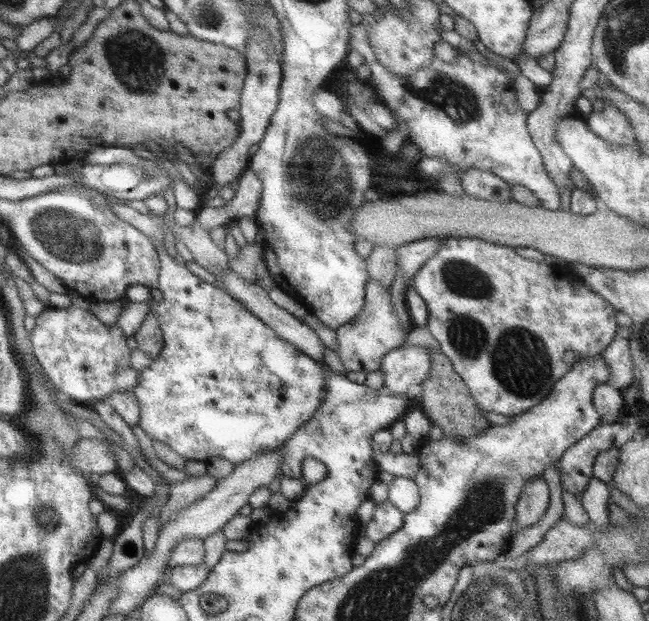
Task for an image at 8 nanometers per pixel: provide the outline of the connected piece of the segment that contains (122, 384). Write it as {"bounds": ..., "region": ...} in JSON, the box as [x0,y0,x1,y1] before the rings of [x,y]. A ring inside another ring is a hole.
{"bounds":[30,304,140,404],"region":[[[72,304],[71,307],[63,310],[48,307],[40,313],[36,318],[36,327],[30,340],[34,347],[34,355],[52,385],[63,397],[70,397],[80,404],[88,400],[103,399],[106,401],[114,392],[132,391],[140,381],[140,374],[130,364],[130,355],[133,350],[126,344],[128,337],[124,331],[120,330],[116,324],[106,326],[93,313],[77,308],[76,305]]]}

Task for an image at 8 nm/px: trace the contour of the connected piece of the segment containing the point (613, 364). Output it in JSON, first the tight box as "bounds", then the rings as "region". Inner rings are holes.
{"bounds":[602,334,633,392],"region":[[[620,334],[616,335],[614,341],[604,350],[602,358],[610,370],[610,379],[606,384],[624,392],[633,381],[632,356],[628,339],[622,338]]]}

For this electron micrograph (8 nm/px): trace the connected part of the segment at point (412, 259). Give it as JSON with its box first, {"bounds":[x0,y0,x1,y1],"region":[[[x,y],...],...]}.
{"bounds":[397,237,446,283],"region":[[[430,237],[397,247],[397,270],[402,269],[404,278],[411,283],[419,268],[437,253],[443,239],[446,238]]]}

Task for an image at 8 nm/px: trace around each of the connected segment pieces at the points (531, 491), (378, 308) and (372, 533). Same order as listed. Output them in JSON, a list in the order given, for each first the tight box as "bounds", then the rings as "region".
[{"bounds":[514,474,550,530],"region":[[[544,474],[526,481],[519,494],[514,530],[532,526],[548,510],[550,491]]]},{"bounds":[336,279,407,374],"region":[[[370,279],[365,288],[365,305],[354,321],[350,321],[337,329],[338,347],[336,353],[345,366],[347,374],[358,374],[360,370],[366,373],[378,371],[384,356],[402,346],[407,334],[400,324],[396,310],[392,305],[390,289],[385,289],[380,281]]]},{"bounds":[364,500,405,543],"region":[[[389,500],[376,505],[368,523],[364,524],[365,536],[380,543],[383,538],[394,534],[404,524],[405,512],[398,510]]]}]

